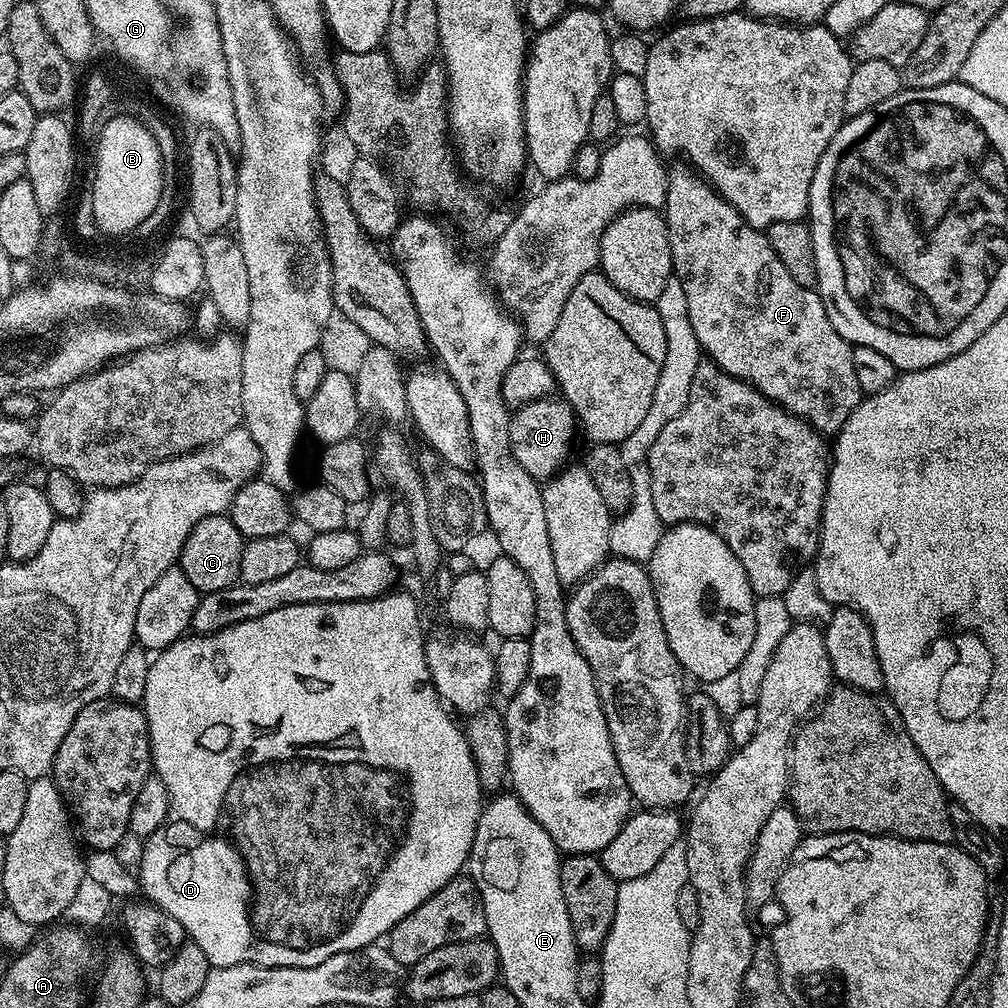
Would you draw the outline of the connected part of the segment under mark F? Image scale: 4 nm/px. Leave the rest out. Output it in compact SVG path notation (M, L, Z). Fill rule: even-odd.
M684 162L679 163L668 168L668 189L666 190L662 215L665 222L668 223L674 280L675 283L680 283L680 292L684 295L684 308L688 311L685 312L686 318L690 322L690 326L694 326L694 338L698 338L703 355L711 363L718 365L726 374L736 376L739 380L747 380L767 400L785 408L786 411L794 414L800 420L805 420L817 432L821 434L839 432L840 427L846 422L846 418L850 418L850 414L860 405L862 399L858 378L854 375L853 345L848 344L846 338L842 338L842 334L838 334L838 330L834 330L834 322L830 322L830 318L826 314L826 306L822 302L819 291L806 286L798 286L798 282L794 282L794 278L790 278L786 266L782 266L778 254L774 254L767 235L761 229L750 227L742 218L742 214L738 214L738 210L734 210L734 206L725 202L716 193L715 188L695 168Z

